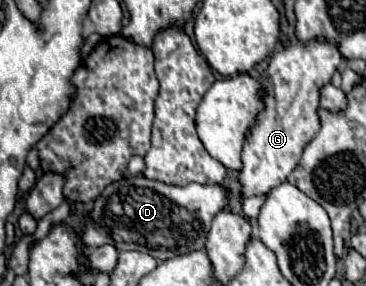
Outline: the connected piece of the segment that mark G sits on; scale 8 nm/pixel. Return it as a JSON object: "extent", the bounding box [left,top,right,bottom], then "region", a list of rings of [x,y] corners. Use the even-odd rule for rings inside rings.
{"extent":[239,38,343,198],"region":[[[293,38],[287,50],[273,54],[263,76],[263,84],[269,90],[267,110],[259,116],[257,126],[249,130],[243,148],[243,168],[239,172],[239,180],[245,198],[267,194],[277,188],[299,164],[303,148],[319,130],[319,88],[331,80],[331,74],[337,70],[341,60],[343,56],[339,48],[325,38],[311,38],[305,42]]]}

